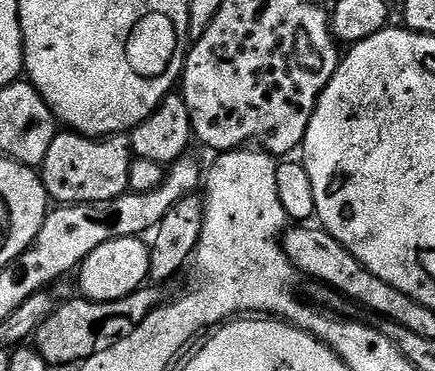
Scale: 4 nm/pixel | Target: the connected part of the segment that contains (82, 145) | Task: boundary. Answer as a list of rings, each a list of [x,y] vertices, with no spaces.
[[[58,131],[57,134],[53,137],[53,142],[51,143],[51,147],[47,147],[47,159],[43,159],[43,163],[39,167],[39,176],[41,182],[45,184],[45,190],[49,193],[50,198],[58,206],[62,205],[98,205],[99,203],[103,203],[104,201],[110,201],[111,199],[115,199],[116,197],[122,197],[124,193],[129,192],[129,176],[131,175],[131,163],[135,160],[133,151],[131,148],[131,141],[128,136],[125,135],[114,135],[111,137],[84,137],[81,133],[75,133],[72,131]]]

